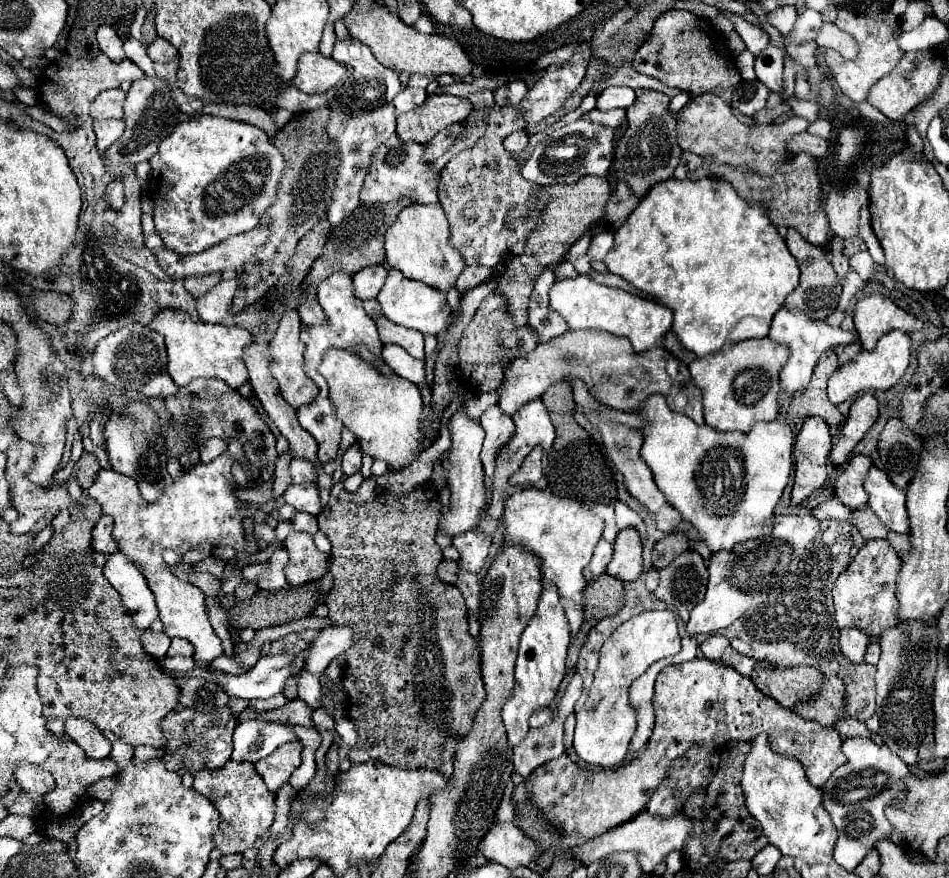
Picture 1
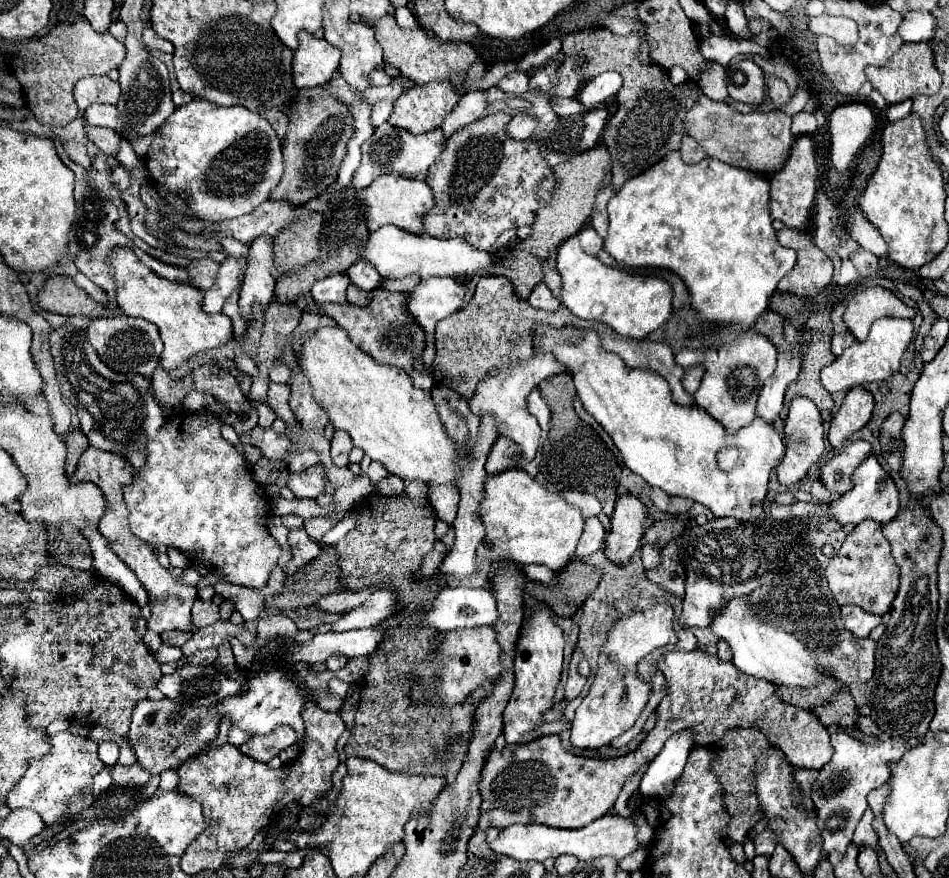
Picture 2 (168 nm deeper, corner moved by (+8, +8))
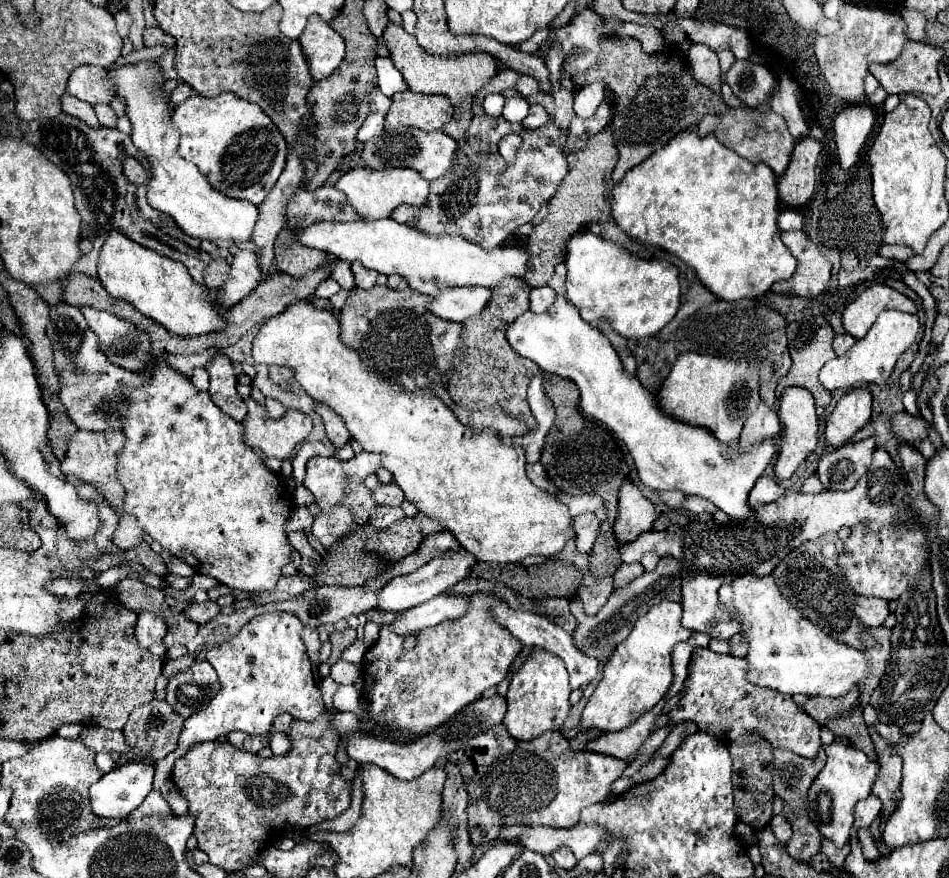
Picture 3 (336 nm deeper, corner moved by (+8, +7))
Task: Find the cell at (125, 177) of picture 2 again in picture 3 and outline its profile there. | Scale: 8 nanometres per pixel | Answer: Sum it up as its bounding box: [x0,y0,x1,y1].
[124,158,148,186]

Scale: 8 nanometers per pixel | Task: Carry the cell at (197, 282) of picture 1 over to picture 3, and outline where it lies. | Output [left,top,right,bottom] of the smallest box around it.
[204,258,230,288]

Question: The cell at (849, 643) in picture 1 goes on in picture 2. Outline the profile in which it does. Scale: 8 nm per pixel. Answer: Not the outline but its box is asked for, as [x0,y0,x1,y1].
[842,605,882,639]

